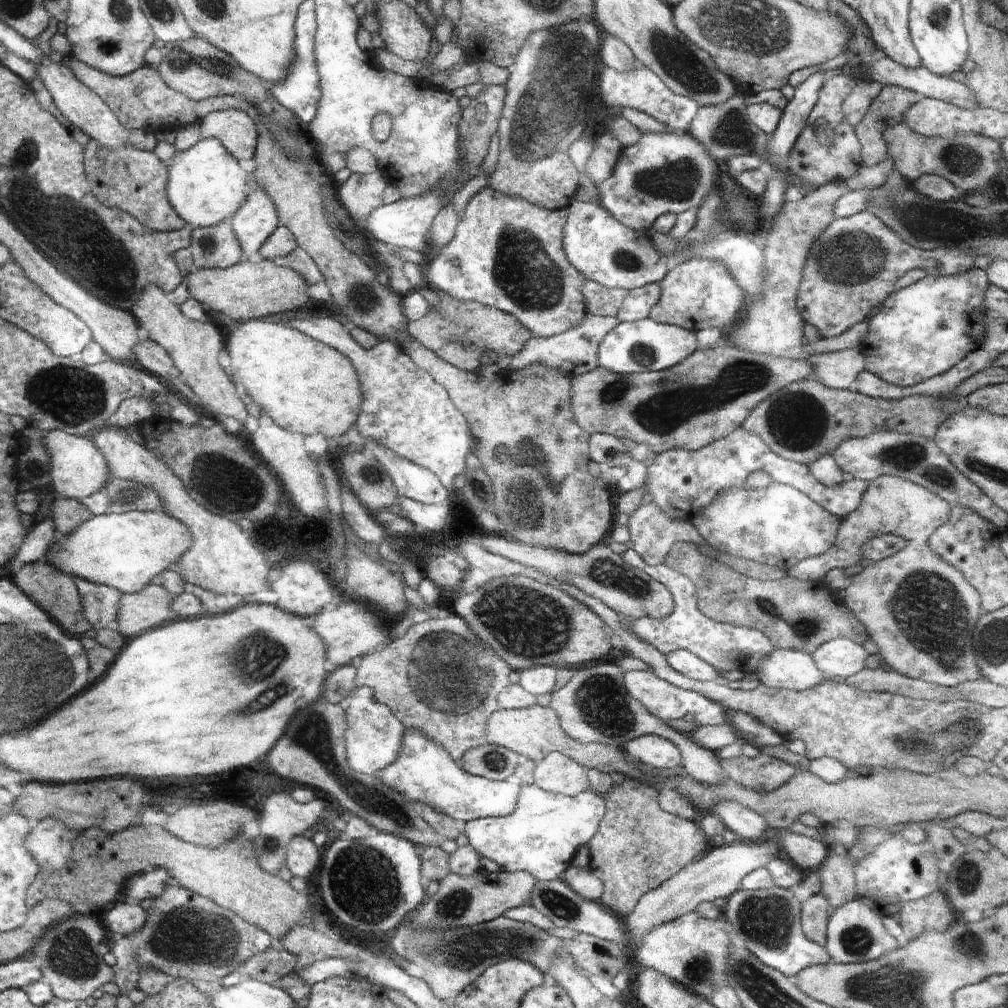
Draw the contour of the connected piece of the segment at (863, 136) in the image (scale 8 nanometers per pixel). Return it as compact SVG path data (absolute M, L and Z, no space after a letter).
M884 85L880 94L874 99L874 102L868 108L868 112L853 127L862 144L862 162L864 166L876 166L880 162L890 158L887 151L887 144L883 134L888 128L902 123L905 120L905 112L922 97L913 90L897 87L896 85Z

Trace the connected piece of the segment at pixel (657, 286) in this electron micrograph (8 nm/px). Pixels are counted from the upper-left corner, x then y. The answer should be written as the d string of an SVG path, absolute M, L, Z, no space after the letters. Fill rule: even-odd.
M656 281L630 289L620 305L617 317L621 321L634 322L648 318L661 296L661 282Z

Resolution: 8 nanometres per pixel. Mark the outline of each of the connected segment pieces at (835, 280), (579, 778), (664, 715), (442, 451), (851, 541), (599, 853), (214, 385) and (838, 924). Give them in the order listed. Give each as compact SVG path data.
M867 210L860 211L849 217L835 218L816 239L814 246L811 246L797 293L796 306L805 323L808 322L808 324L816 326L824 338L835 337L846 332L851 326L860 323L860 320L874 306L879 306L882 300L894 290L896 280L906 274L908 270L922 268L928 275L935 277L961 275L975 268L976 256L977 254L972 251L958 250L954 246L941 246L936 250L918 250L902 241L877 216L872 216Z
M552 752L552 756L546 756L536 766L534 784L550 792L576 796L578 792L588 790L588 774L586 768L576 764L572 758Z
M651 670L625 672L624 686L632 699L644 704L644 708L655 717L660 717L660 720L678 720L690 713L700 725L724 725L726 722L722 710L714 704L714 701L710 702L708 697L704 698L700 693L678 688L657 677Z
M312 316L298 320L296 317L290 325L338 352L344 352L356 366L364 388L364 408L356 430L395 455L427 468L451 493L454 490L452 482L466 470L464 462L468 452L474 452L476 440L470 425L466 424L466 417L456 408L447 389L431 373L420 368L396 342L381 339L376 346L366 350L334 318Z
M879 476L867 483L867 491L862 497L860 506L841 519L837 532L839 539L832 543L824 554L808 557L795 564L788 572L790 576L803 581L823 581L829 570L852 568L858 565L863 558L863 549L871 541L871 537L893 534L904 538L905 545L902 552L866 566L862 572L850 578L849 585L845 589L838 590L836 595L866 627L869 638L878 646L882 658L894 672L934 684L943 690L947 687L957 687L966 680L976 680L980 676L976 660L964 656L972 654L968 646L970 644L968 636L972 634L976 622L983 615L978 591L963 574L956 572L952 566L944 564L928 546L928 538L932 532L950 520L950 517L951 506L927 488L900 477Z
M638 779L613 783L606 794L608 816L600 824L600 836L588 844L592 848L592 872L604 882L604 894L599 902L622 920L636 908L644 892L660 886L708 850L706 836L694 822L672 816L658 806L659 790L660 786Z
M158 285L148 286L139 302L132 308L130 313L138 321L143 335L161 344L164 350L170 352L176 368L180 370L180 378L194 390L204 404L210 406L212 410L210 413L213 413L213 417L228 418L230 416L244 424L246 422L244 416L248 416L244 402L234 392L230 378L224 374L218 362L218 354L222 352L222 336L218 328L214 326L214 321L200 322L188 318L180 312L180 308L174 302L168 300L166 294Z
M855 898L833 910L827 922L827 941L824 947L832 961L852 964L883 957L886 953L900 948L898 942L902 940L894 938L882 925L882 915Z

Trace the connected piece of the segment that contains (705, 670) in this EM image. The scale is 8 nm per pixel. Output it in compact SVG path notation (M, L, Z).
M679 649L670 651L664 655L668 664L676 670L682 672L688 678L694 678L695 681L712 681L716 680L720 674L719 670L712 668L711 664L700 660L698 656L689 650Z

